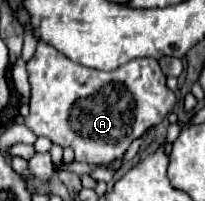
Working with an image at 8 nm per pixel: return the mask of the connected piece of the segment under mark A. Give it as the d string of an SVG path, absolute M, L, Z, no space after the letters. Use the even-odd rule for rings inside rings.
M37 39L37 51L27 61L31 97L29 97L29 115L25 117L25 125L35 135L49 137L55 145L71 147L75 151L75 161L103 165L109 169L119 169L123 165L123 155L129 145L147 133L151 127L159 125L167 113L175 107L175 93L167 89L165 75L155 59L133 59L115 71L97 71L83 65L73 63L69 57L59 53L55 47Z

